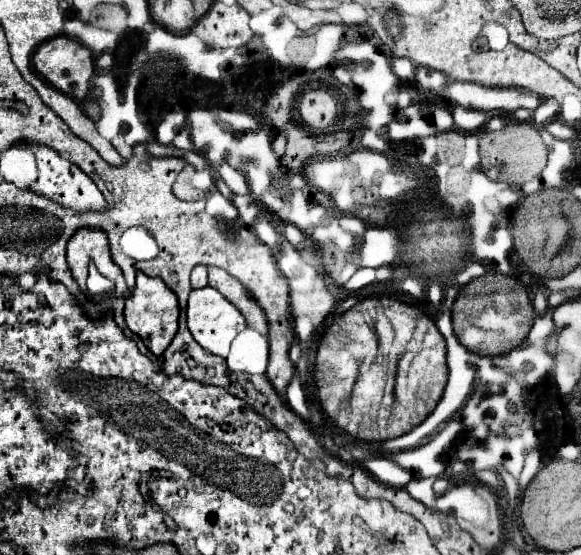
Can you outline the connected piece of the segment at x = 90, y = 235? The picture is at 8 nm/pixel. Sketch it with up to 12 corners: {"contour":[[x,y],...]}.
{"contour":[[80,228],[68,240],[74,280],[86,280],[90,260],[116,280],[126,296],[122,270],[112,262],[108,238],[96,228]]}

